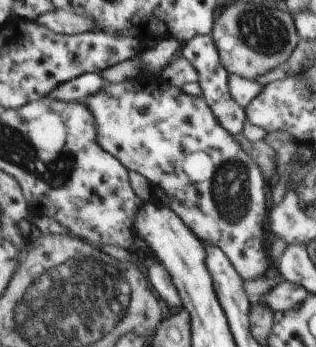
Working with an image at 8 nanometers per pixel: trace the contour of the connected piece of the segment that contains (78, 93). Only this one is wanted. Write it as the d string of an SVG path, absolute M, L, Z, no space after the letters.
M86 73L71 79L69 82L62 83L61 86L46 96L49 99L62 102L82 102L101 90L105 83L100 73Z

